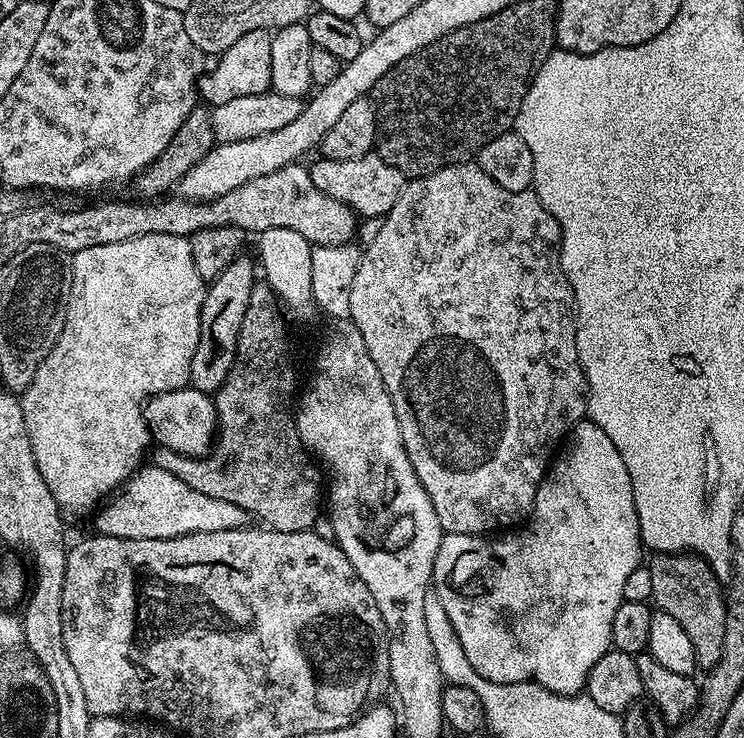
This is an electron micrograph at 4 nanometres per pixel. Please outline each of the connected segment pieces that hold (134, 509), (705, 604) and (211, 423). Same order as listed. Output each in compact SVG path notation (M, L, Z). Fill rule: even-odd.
M144 466L133 472L115 494L99 505L95 516L95 531L114 538L178 538L199 532L234 530L245 527L250 520L248 513L232 502L190 490L186 482L155 466Z
M661 552L651 558L653 560L647 565L654 586L651 603L682 625L690 642L694 642L697 665L701 669L711 670L722 658L722 646L726 638L728 609L721 577L716 575L705 557L695 552Z
M191 386L152 396L144 401L142 411L149 437L159 447L168 448L179 456L207 456L218 435L213 397Z

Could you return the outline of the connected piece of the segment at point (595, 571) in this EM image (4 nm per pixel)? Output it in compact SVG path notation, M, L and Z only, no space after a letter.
M587 418L579 420L572 427L571 440L572 445L564 453L561 451L545 472L544 480L536 491L536 501L532 511L523 526L509 531L505 535L509 535L505 540L492 540L496 538L489 538L484 534L467 536L453 532L447 533L438 546L438 558L434 558L434 570L432 571L432 588L438 602L442 602L442 606L446 609L446 615L450 618L450 626L454 626L454 634L458 634L458 642L462 650L466 650L466 658L470 658L470 666L474 666L474 670L478 670L482 678L499 684L517 684L530 680L533 684L541 684L546 690L559 696L574 696L585 691L588 675L594 662L598 662L598 658L602 658L602 654L606 654L612 648L610 622L614 622L614 614L624 600L622 585L626 583L629 574L642 564L640 527L638 526L638 514L634 510L634 490L630 482L630 474L626 470L626 462L622 462L622 454L618 454L618 446L610 442L610 437L606 435L606 430L602 430L602 426L598 426Z

